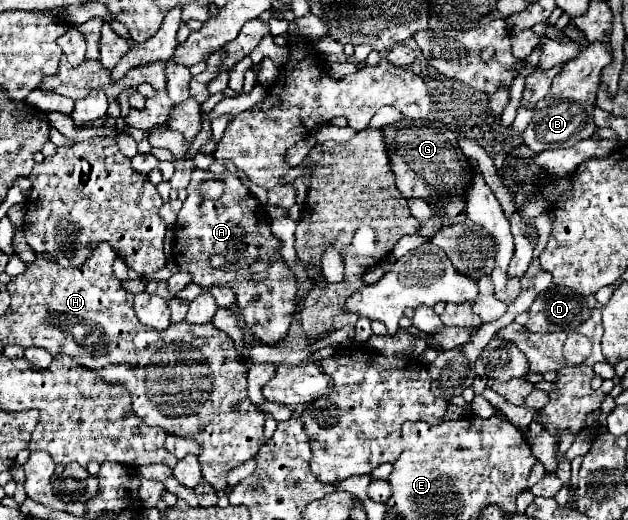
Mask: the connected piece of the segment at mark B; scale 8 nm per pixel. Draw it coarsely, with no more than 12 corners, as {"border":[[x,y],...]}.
{"border":[[592,43],[554,77],[522,133],[540,153],[596,129],[610,47]]}

